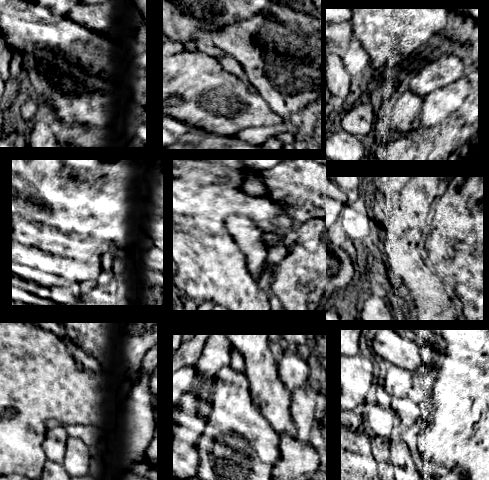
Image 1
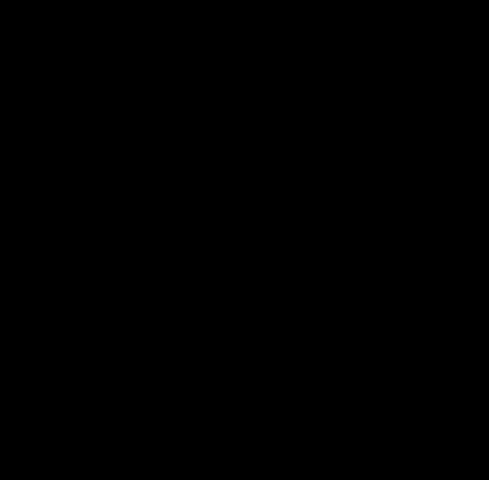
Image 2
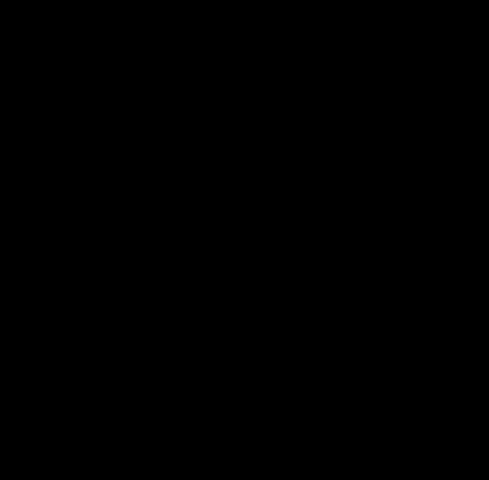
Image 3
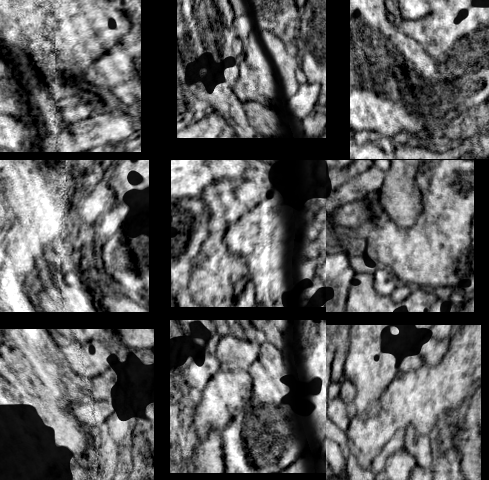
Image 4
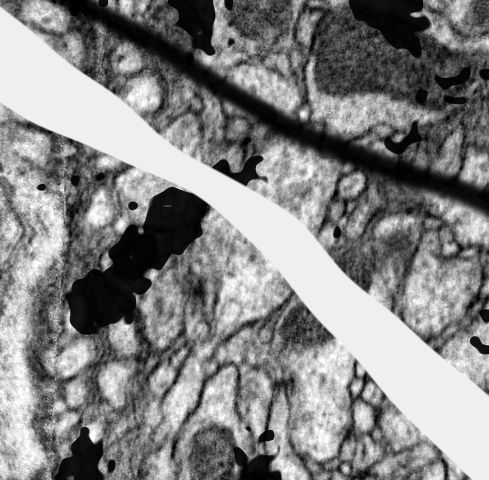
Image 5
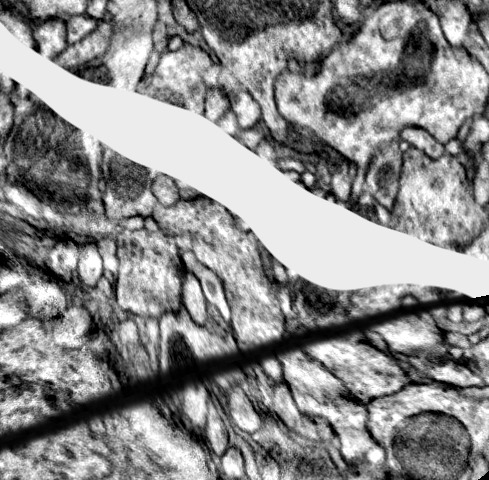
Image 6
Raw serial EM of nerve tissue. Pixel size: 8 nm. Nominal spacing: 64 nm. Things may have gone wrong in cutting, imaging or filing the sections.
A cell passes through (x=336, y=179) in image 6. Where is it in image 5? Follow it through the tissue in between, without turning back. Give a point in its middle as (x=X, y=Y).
(x=358, y=222)

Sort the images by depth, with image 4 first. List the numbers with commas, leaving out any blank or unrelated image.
4, 5, 1, 6

